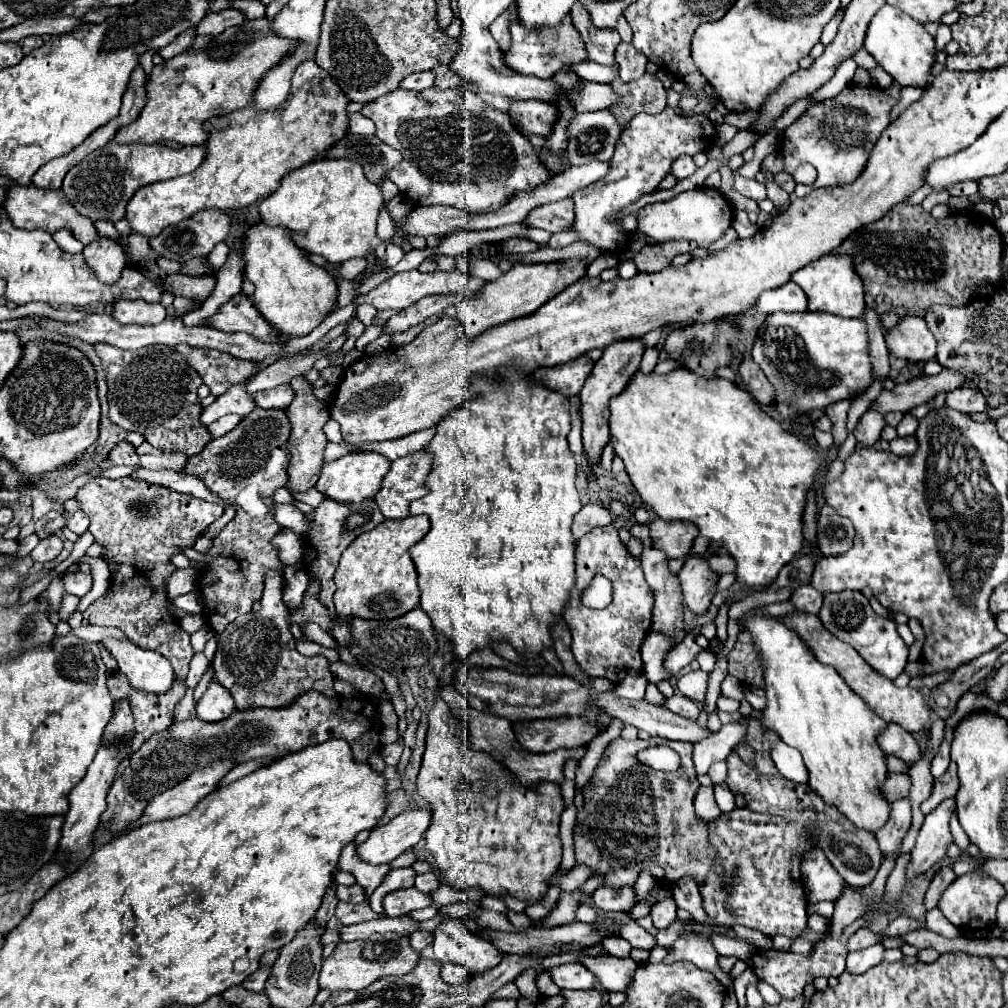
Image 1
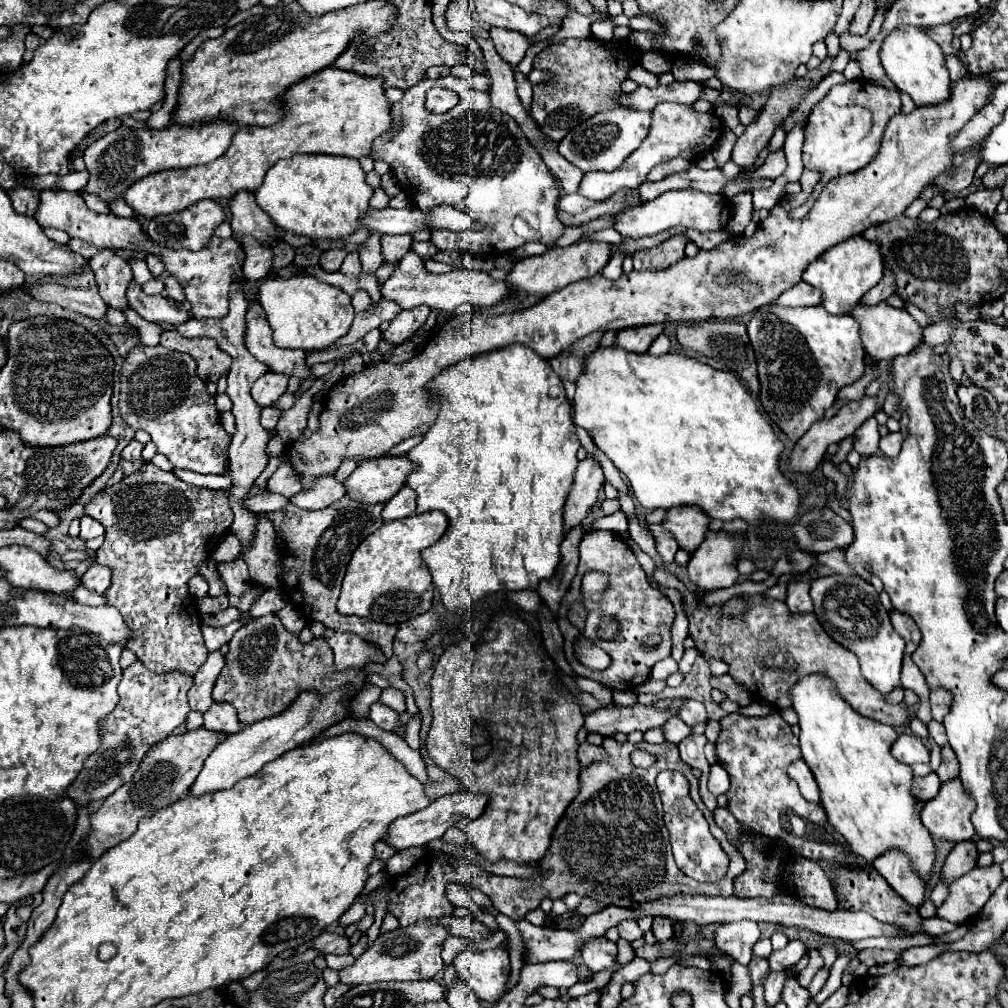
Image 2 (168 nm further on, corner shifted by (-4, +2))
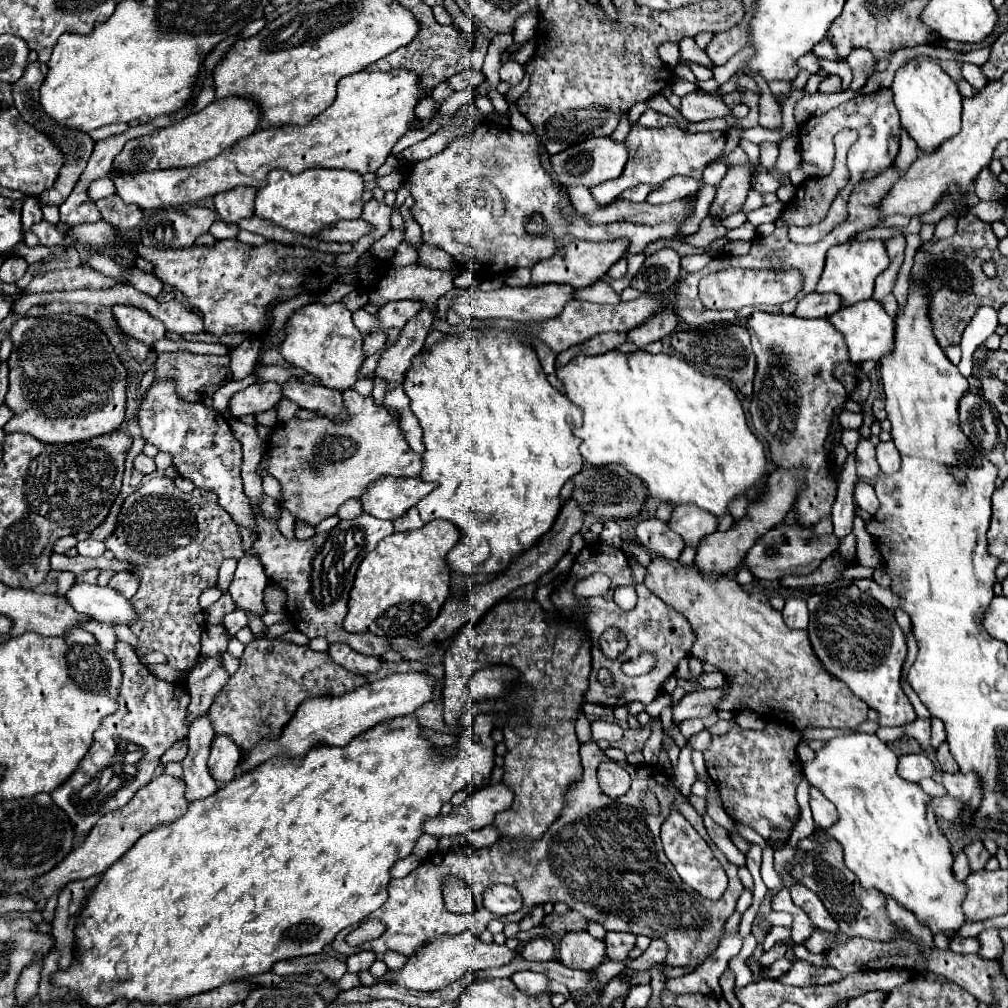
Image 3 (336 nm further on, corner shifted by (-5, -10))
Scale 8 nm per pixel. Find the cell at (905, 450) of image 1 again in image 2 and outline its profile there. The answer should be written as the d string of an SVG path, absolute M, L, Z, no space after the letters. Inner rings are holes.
M888 433L886 437L882 437L880 439L880 451L882 451L882 455L896 457L900 453L900 449L902 449L902 441L904 441L904 437L900 433Z

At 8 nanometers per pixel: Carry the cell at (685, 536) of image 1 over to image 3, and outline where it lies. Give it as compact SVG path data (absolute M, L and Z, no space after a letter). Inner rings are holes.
M677 505L667 525L671 531L683 537L687 547L697 547L703 537L717 531L717 517L697 509L697 505Z

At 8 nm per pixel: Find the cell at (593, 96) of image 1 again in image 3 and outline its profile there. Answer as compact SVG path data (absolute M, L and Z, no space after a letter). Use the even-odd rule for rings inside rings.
M689 93L681 97L681 115L689 121L703 121L703 119L715 119L725 117L731 113L723 99L719 95L711 93Z

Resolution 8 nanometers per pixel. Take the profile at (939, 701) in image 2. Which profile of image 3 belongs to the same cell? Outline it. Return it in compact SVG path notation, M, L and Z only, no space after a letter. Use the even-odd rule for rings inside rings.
M935 717L931 719L931 725L933 725L931 741L933 741L933 747L937 747L937 745L941 745L945 741L945 725L943 725L943 721L939 721Z

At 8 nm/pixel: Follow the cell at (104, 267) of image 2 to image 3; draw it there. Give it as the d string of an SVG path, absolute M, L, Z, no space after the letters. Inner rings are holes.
M113 305L113 317L127 335L143 341L145 345L163 339L167 331L161 321L149 317L149 313L145 313L143 309L133 309L131 305Z

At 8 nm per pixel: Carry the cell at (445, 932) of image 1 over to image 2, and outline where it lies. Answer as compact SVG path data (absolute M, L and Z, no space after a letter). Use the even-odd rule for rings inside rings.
M502 947L488 951L464 951L454 959L454 967L462 981L468 981L468 987L480 997L484 1003L496 1003L506 993L506 983L510 977L510 959L508 951Z

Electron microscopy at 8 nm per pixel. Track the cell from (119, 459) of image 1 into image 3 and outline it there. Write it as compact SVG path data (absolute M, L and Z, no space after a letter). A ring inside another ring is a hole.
M141 453L141 455L137 455L135 461L133 461L133 469L141 471L143 475L149 475L149 473L155 471L155 463L153 463L153 459L149 459L149 457L145 457L145 455Z

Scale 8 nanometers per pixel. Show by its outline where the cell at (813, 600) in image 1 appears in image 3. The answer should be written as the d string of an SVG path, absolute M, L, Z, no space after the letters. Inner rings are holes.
M801 597L787 599L783 607L783 619L791 629L807 629L807 623L809 623L807 601Z

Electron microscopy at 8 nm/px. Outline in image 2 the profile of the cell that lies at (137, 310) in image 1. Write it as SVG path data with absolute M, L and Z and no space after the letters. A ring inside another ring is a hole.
M130 281L126 297L128 297L130 307L140 317L144 317L146 321L152 321L152 323L160 323L160 321L184 323L184 321L188 321L192 317L190 311L182 311L182 309L172 307L168 303L168 299L162 297L162 295L146 295L142 291L142 285L138 285L136 281Z

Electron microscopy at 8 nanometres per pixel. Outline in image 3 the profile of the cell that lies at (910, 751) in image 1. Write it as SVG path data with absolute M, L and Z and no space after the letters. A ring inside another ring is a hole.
M919 753L919 755L901 755L899 757L897 773L899 773L899 777L903 777L907 781L917 783L917 781L921 781L925 777L931 777L933 771L935 771L933 763L923 753Z

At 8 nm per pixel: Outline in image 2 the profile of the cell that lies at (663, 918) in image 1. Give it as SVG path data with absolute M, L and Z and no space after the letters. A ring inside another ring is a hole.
M656 917L656 919L654 919L654 925L652 925L652 933L654 933L656 941L660 941L660 943L672 939L672 937L674 937L672 919L668 919L668 917Z

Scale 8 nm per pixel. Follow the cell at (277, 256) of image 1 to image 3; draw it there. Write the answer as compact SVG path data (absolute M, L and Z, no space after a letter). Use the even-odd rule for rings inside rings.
M309 303L293 311L285 323L285 339L281 355L291 365L305 369L321 379L321 385L345 391L357 381L357 371L363 363L363 337L351 321L351 311L343 303Z

